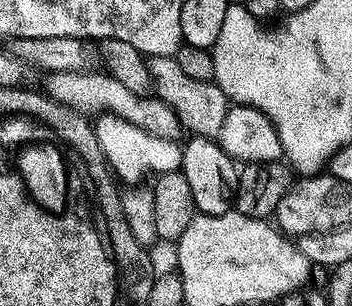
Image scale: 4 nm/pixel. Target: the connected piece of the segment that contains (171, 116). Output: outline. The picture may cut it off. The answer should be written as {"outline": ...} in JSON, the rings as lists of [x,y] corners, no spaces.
{"outline":[[[90,69],[49,74],[46,78],[48,81],[46,93],[48,97],[74,108],[80,114],[89,116],[113,114],[156,137],[175,140],[181,137],[179,134],[180,132],[182,134],[182,125],[179,116],[167,103],[155,96],[130,92],[130,88],[125,88],[118,79],[107,72],[96,73],[95,69]]]}

